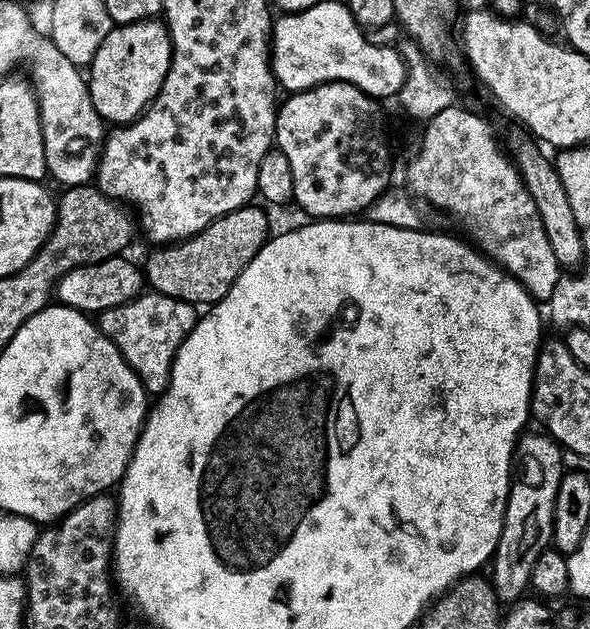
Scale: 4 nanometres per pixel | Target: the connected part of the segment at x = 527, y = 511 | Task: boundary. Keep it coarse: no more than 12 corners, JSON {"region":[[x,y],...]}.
{"region":[[523,433],[492,559],[517,603],[554,536],[564,450]]}

